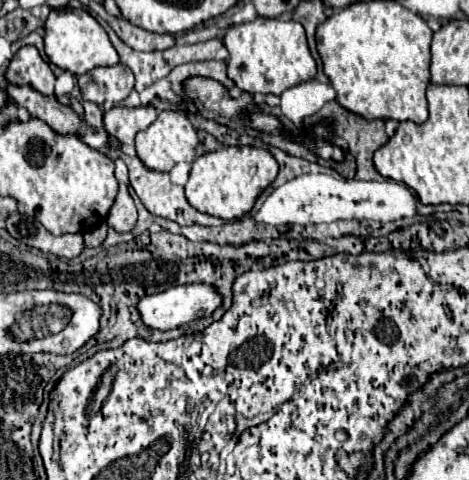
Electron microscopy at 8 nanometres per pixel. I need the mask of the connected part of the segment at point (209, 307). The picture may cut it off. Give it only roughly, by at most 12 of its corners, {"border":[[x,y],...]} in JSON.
{"border":[[212,284],[172,286],[138,304],[150,328],[170,330],[212,316]]}

